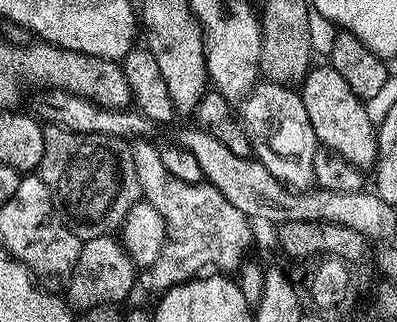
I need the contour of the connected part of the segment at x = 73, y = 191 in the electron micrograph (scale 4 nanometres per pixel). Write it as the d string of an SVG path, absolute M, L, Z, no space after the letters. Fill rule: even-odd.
M56 125L46 126L43 134L45 155L37 176L49 187L55 210L69 231L85 242L122 230L123 220L141 199L132 146L122 137L70 133Z

